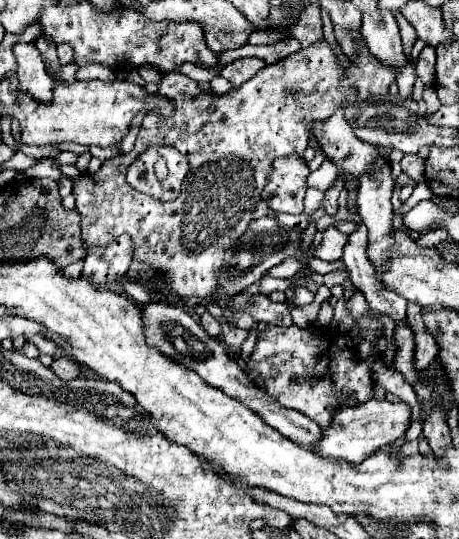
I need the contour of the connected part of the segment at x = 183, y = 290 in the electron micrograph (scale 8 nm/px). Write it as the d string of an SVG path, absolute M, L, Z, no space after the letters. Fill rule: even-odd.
M317 40L315 44L301 48L295 54L279 60L277 64L265 66L259 70L251 80L247 80L241 88L233 88L223 96L215 96L211 90L199 90L197 82L185 76L185 100L175 104L175 110L167 118L159 118L155 110L145 116L137 142L129 154L119 154L109 158L101 164L97 174L85 172L75 176L73 182L73 196L77 200L77 212L81 216L81 234L87 248L107 246L121 234L131 236L133 240L133 260L143 262L155 268L155 274L165 278L167 290L177 298L191 298L197 296L205 300L211 296L219 284L219 276L223 272L223 258L225 250L231 250L235 242L245 234L247 226L253 220L253 212L257 202L261 200L261 192L271 176L271 162L281 156L299 154L303 156L307 142L309 142L309 124L313 120L321 120L333 114L335 106L341 106L343 100L357 102L367 100L371 94L385 94L389 84L395 82L397 70L391 66L383 66L365 44L357 42L355 60L349 58L349 66L343 68L339 58L335 56L329 42ZM215 106L215 112L209 114L207 108ZM151 144L175 144L179 152L183 152L189 160L189 174L181 188L181 194L173 202L153 200L133 188L127 188L125 170Z

